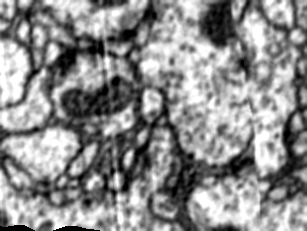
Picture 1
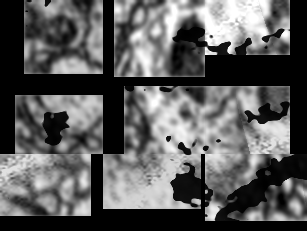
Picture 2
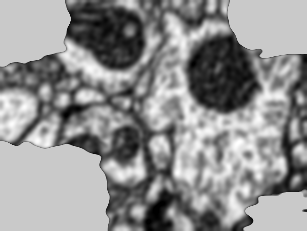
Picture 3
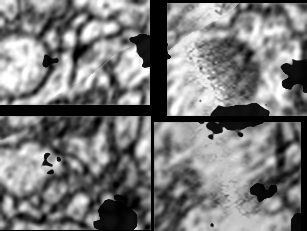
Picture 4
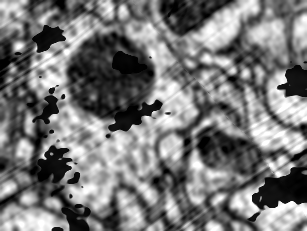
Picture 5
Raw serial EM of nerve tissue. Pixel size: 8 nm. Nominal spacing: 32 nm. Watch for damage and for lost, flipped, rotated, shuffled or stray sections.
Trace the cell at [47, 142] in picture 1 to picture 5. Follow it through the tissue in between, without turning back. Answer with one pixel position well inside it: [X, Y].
[275, 213]

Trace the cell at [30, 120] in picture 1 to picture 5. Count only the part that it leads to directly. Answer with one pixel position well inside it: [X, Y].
[269, 135]

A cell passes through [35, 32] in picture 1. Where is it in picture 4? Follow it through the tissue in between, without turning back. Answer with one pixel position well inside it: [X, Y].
[49, 36]

